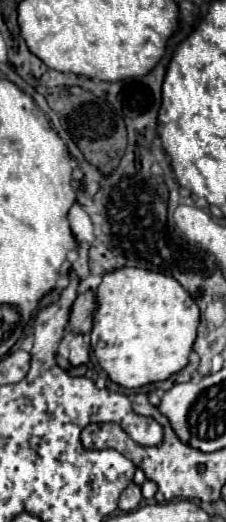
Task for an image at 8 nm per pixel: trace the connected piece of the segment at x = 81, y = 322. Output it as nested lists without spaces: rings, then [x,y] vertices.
[[[85,291],[81,293],[73,307],[71,307],[71,317],[69,317],[69,329],[73,333],[89,333],[93,327],[93,313],[95,313],[95,293],[93,291]]]

